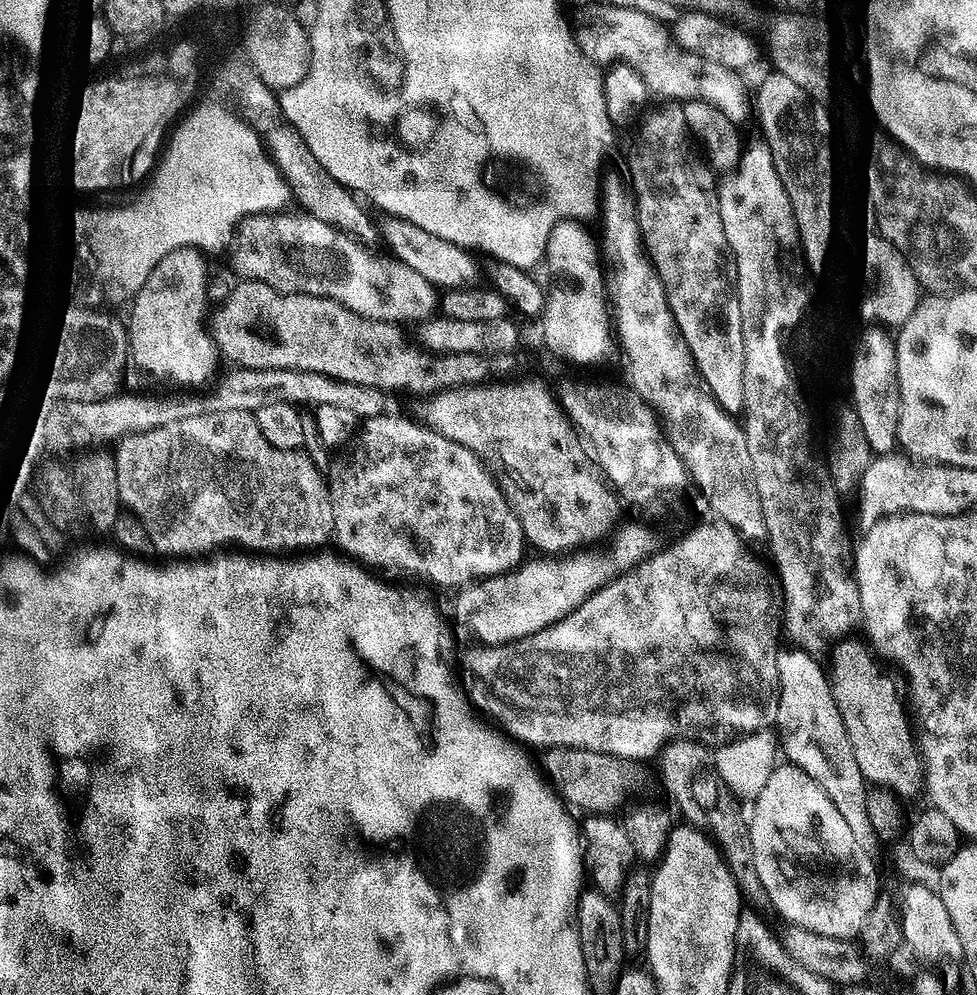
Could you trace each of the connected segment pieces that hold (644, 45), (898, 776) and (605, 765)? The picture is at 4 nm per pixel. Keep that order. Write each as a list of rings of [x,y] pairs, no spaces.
[[[603,2],[588,4],[579,12],[576,22],[575,43],[591,63],[628,66],[639,74],[647,91],[658,94],[657,97],[710,102],[710,98],[740,98],[740,94],[748,92],[748,84],[737,69],[721,66],[693,52],[679,53],[671,44],[669,29],[636,8]]]
[[[844,638],[837,644],[840,645],[832,652],[832,670],[830,668],[833,700],[837,704],[842,722],[845,723],[846,734],[849,735],[850,746],[853,747],[861,774],[866,781],[895,792],[900,798],[914,795],[916,791],[921,791],[924,769],[918,744],[914,739],[914,728],[901,693],[900,696],[896,693],[895,682],[880,669],[881,661],[873,655],[867,643],[859,644],[856,638]]]
[[[549,748],[542,758],[543,767],[552,766],[550,778],[558,774],[561,799],[571,807],[578,806],[595,815],[613,815],[646,780],[646,774],[637,761],[624,760],[618,756],[586,751],[585,748]]]

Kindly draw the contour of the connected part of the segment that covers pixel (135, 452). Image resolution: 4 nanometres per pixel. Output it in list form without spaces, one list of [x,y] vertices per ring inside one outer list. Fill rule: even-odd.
[[[244,422],[238,424],[238,428],[224,428],[218,432],[218,438],[204,438],[202,444],[204,446],[194,446],[192,448],[192,454],[190,456],[172,456],[172,458],[166,458],[166,446],[162,446],[162,458],[160,458],[160,444],[156,444],[156,438],[158,436],[148,436],[150,434],[150,428],[144,432],[133,432],[131,435],[125,435],[122,442],[122,451],[120,459],[120,485],[122,489],[122,502],[124,508],[127,509],[131,515],[136,516],[145,526],[149,534],[149,538],[153,540],[156,552],[162,554],[165,552],[165,557],[168,558],[196,558],[201,554],[211,553],[219,544],[241,544],[241,549],[244,550],[263,550],[268,554],[279,553],[278,550],[288,550],[290,548],[296,548],[302,550],[304,546],[314,546],[313,548],[321,547],[327,539],[330,540],[332,536],[333,528],[333,506],[330,502],[328,483],[323,471],[318,470],[313,460],[301,449],[295,449],[290,451],[278,450],[275,448],[265,436],[262,434],[262,430],[259,426],[259,422]]]

